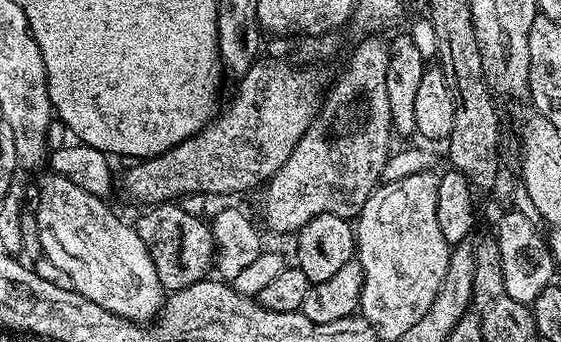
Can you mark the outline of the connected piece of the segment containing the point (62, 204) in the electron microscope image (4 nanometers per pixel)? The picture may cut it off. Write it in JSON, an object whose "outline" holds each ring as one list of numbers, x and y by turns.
{"outline":[[45,172,36,193,34,216,38,223,40,252,53,270,70,279,86,299,131,321,148,322,159,312,164,288,149,251,135,228,119,217,103,197,82,191,63,173]]}

